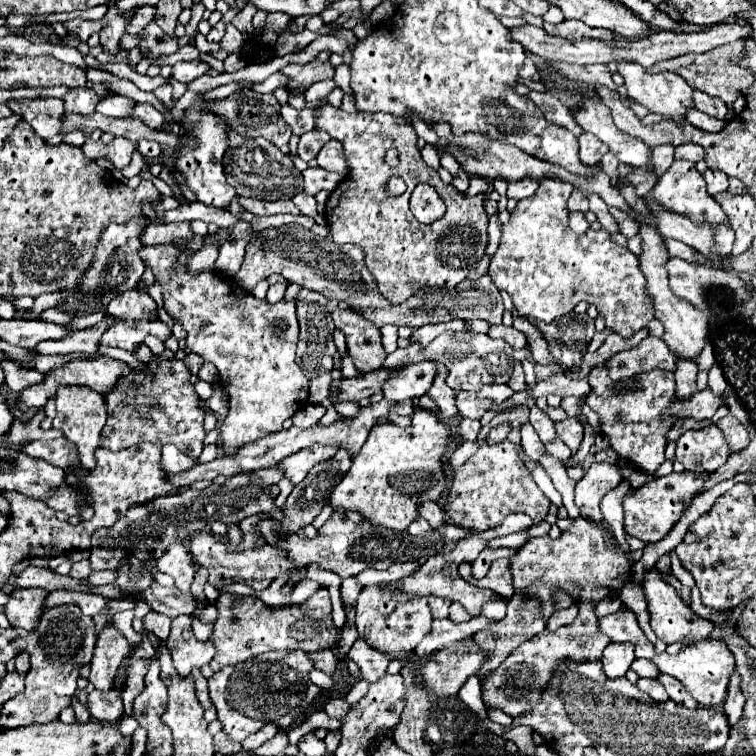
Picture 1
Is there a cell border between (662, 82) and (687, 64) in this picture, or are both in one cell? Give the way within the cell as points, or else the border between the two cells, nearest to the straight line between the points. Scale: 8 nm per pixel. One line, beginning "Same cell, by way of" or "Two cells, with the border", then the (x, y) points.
Two cells, with the border (647, 68), (647, 72), (651, 74), (664, 71), (678, 74), (684, 81), (688, 82), (688, 85), (693, 90)

